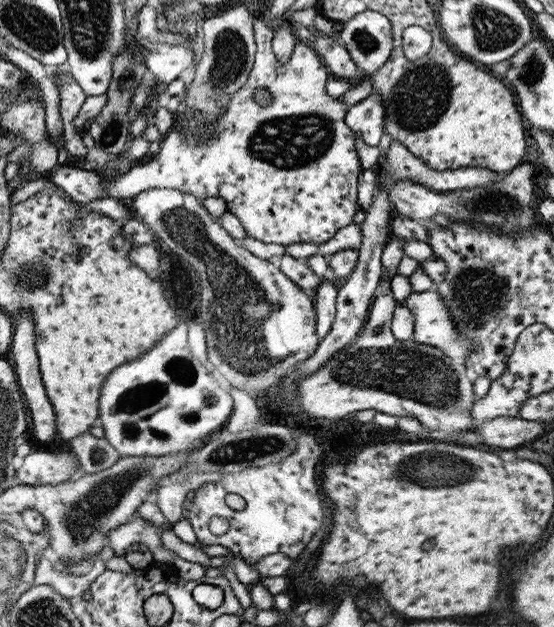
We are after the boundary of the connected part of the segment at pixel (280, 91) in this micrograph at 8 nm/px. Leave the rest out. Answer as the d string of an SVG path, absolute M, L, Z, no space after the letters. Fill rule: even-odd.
M260 17L252 22L252 36L255 52L247 81L232 93L222 117L208 127L213 133L208 140L195 138L188 142L174 130L161 139L155 157L134 165L124 174L101 175L65 164L56 166L47 179L72 200L82 204L103 198L130 199L146 189L178 189L200 201L220 197L227 213L238 219L246 236L252 239L286 247L292 243L319 244L328 241L338 229L352 223L352 216L358 209L357 177L362 169L354 148L355 134L344 122L349 108L339 97L326 95L326 81L333 76L320 64L316 53L306 43L296 43L288 62L280 65L271 49L273 31ZM258 88L266 88L272 96L266 107L259 107L252 100L252 92Z

